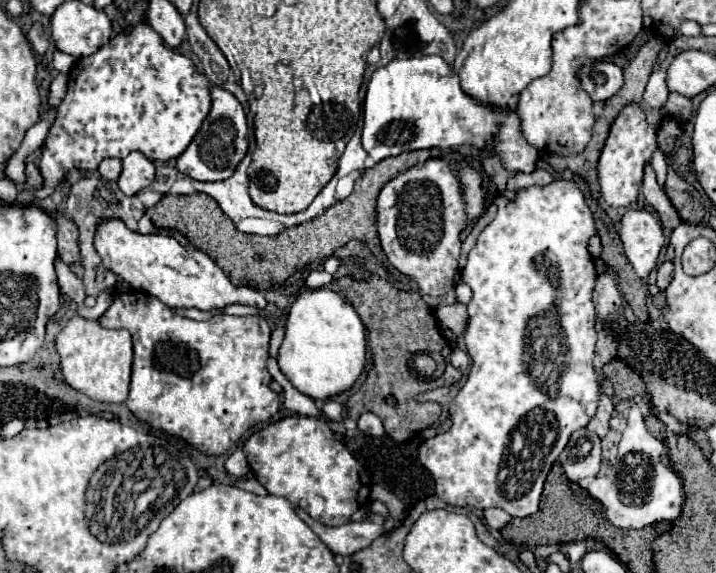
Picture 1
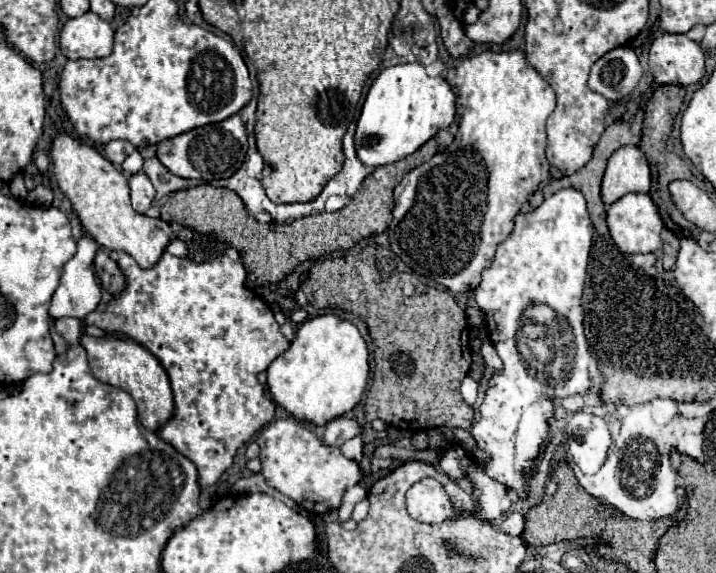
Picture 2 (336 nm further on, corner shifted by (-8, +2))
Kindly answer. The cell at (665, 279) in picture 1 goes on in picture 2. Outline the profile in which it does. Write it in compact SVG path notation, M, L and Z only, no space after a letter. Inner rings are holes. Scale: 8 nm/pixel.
M664 228L662 230L662 264L664 264L664 270L670 270L674 264L676 264L676 256L678 256L678 250L680 250L680 240L668 230Z

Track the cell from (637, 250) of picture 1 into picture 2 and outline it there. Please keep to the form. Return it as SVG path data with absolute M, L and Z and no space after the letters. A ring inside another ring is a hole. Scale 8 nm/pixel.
M626 194L618 202L610 204L606 210L606 222L608 222L612 240L626 254L636 254L636 252L648 254L648 252L658 252L662 248L660 232L662 232L664 224L658 214L658 208L654 206L654 202L648 194Z

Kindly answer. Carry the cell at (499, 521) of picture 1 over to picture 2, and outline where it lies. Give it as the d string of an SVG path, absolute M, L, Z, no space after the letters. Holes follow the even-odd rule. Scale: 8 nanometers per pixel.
M516 512L508 514L508 516L502 520L500 530L506 532L506 534L510 534L510 536L520 536L520 534L524 532L524 516L522 516L522 514L516 514Z

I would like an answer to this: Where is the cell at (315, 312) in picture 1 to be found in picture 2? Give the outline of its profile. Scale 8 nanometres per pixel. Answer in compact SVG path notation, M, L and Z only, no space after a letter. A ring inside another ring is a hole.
M324 314L306 320L290 348L268 366L268 390L274 402L290 416L324 426L360 402L368 372L368 348L358 328L334 314Z

